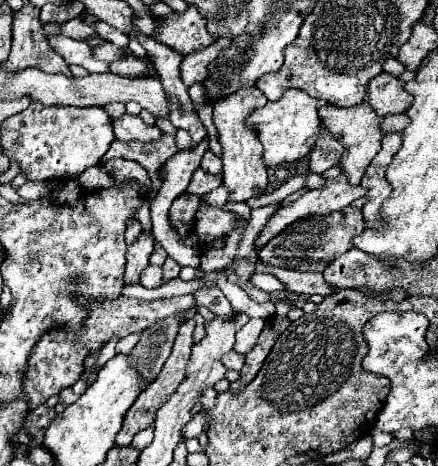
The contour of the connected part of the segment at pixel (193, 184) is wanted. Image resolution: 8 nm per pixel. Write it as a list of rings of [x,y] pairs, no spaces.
[[[199,167],[193,173],[187,192],[202,197],[221,186],[221,184],[223,184],[221,176],[211,176],[209,172],[206,173]]]

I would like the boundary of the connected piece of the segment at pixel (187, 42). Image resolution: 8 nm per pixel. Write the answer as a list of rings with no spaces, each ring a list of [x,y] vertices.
[[[189,6],[185,12],[173,12],[167,18],[157,22],[159,42],[183,52],[185,56],[203,50],[213,44],[217,38],[207,32],[207,18],[197,12],[195,6]]]

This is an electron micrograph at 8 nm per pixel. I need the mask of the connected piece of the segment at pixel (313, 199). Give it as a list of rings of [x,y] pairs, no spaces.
[[[339,174],[333,180],[327,180],[321,188],[317,190],[309,190],[305,192],[299,200],[295,200],[291,206],[279,208],[267,222],[267,226],[263,228],[261,236],[257,238],[257,246],[265,246],[267,240],[271,240],[273,236],[277,236],[283,228],[287,228],[289,224],[301,220],[301,218],[309,218],[309,216],[323,216],[327,212],[335,212],[341,210],[345,206],[349,206],[353,200],[361,198],[367,194],[367,188],[363,186],[351,186],[347,184],[347,176]]]

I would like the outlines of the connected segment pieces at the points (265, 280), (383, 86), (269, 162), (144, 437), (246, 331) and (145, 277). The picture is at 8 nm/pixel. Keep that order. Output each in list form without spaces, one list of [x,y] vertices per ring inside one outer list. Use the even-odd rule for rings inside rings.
[[[253,274],[249,276],[249,284],[265,292],[273,293],[275,291],[285,290],[285,286],[272,274]]]
[[[381,72],[379,76],[375,76],[369,84],[367,84],[367,98],[371,102],[371,106],[375,108],[375,112],[379,116],[387,116],[387,114],[399,114],[399,112],[405,112],[409,106],[411,106],[411,94],[403,88],[405,84],[393,76],[393,74],[387,74],[387,72]]]
[[[289,88],[279,100],[267,102],[263,108],[255,110],[249,116],[247,124],[259,132],[263,144],[265,166],[281,166],[281,164],[297,162],[299,158],[307,156],[313,150],[317,138],[323,134],[323,124],[319,124],[317,106],[319,102],[311,98],[307,92]]]
[[[149,426],[149,428],[141,430],[141,432],[133,438],[131,446],[135,446],[137,450],[143,450],[145,446],[149,446],[149,444],[151,444],[151,440],[153,440],[153,426]]]
[[[251,318],[239,332],[237,332],[237,342],[235,342],[235,350],[245,356],[257,342],[259,332],[263,330],[265,320],[263,318]]]
[[[147,266],[141,274],[141,284],[145,288],[157,288],[163,284],[163,268],[161,266]]]

